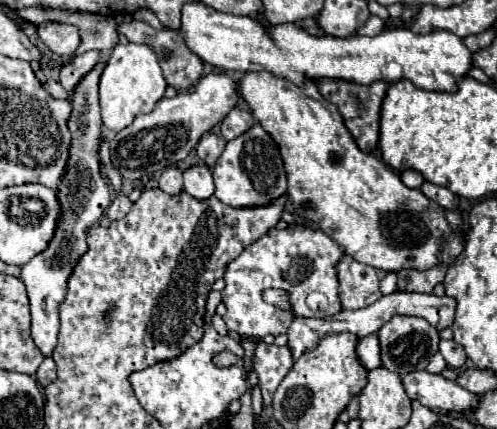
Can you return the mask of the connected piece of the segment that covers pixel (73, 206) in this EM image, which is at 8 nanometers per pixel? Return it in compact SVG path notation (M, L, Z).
M99 63L91 73L87 73L77 85L75 95L71 99L73 103L73 113L69 119L69 129L73 129L73 157L69 157L69 173L65 173L65 181L61 181L57 193L61 197L63 213L61 221L57 221L57 233L53 235L53 241L45 249L45 253L39 253L33 257L29 263L21 267L21 281L27 287L29 301L31 301L31 337L39 351L45 357L51 357L55 347L57 347L57 333L59 333L59 303L65 299L67 291L67 277L77 263L77 257L85 253L87 249L87 229L97 223L105 209L111 203L109 197L109 185L103 179L99 171L99 141L103 133L103 123L99 115L99 99L97 99L97 83L101 77L105 63Z

